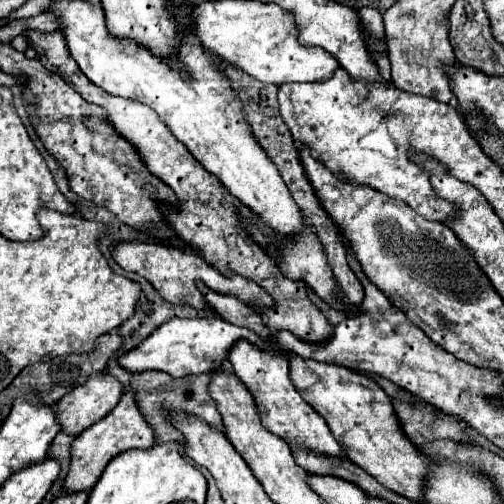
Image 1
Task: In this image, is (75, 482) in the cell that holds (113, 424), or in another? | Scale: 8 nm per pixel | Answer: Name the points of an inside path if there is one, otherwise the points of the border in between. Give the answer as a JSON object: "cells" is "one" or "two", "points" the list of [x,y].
{"cells":"one","points":[[98,454]]}

